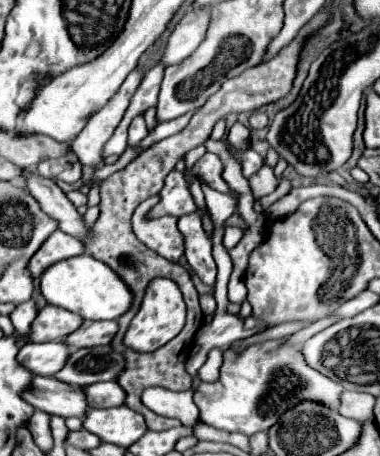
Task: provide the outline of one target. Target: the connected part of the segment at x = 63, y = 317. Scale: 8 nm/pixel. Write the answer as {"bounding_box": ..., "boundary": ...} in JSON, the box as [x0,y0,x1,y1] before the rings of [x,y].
{"bounding_box":[30,306,84,342],"boundary":[[[44,306],[38,312],[38,318],[32,324],[30,342],[52,342],[52,340],[64,340],[74,330],[78,330],[84,324],[84,320],[64,308],[58,306]]]}

